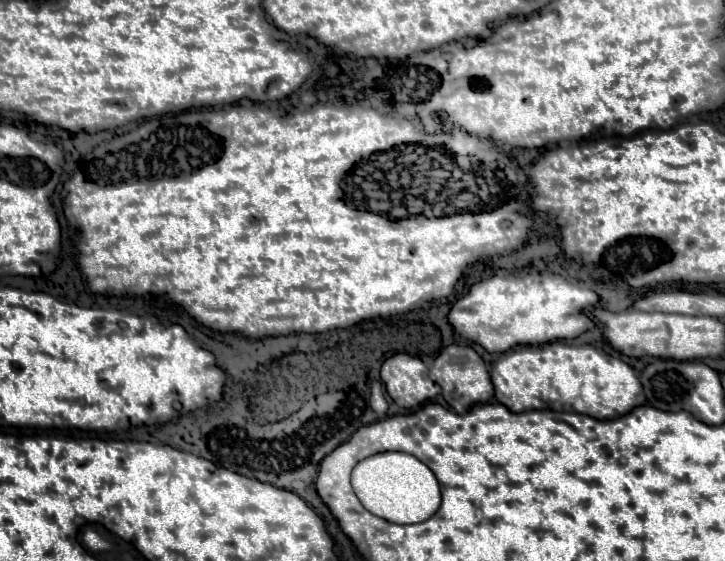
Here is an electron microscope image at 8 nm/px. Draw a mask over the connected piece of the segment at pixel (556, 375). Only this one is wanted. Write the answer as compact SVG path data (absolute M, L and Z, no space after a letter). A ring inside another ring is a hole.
M554 341L541 345L519 345L502 353L492 367L496 399L510 411L552 409L590 415L594 419L616 419L646 403L634 369L594 345Z

